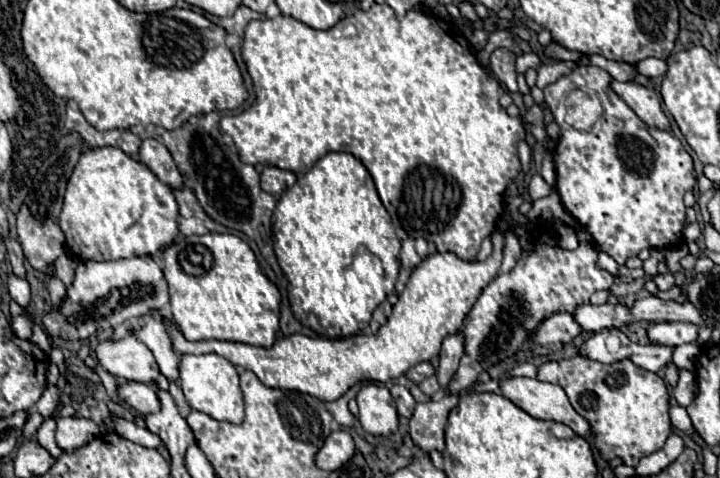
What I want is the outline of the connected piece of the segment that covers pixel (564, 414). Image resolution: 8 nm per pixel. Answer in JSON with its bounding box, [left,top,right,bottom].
[501,377,593,439]

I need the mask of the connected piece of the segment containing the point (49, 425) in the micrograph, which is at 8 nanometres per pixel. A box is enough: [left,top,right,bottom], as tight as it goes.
[37,417,63,459]

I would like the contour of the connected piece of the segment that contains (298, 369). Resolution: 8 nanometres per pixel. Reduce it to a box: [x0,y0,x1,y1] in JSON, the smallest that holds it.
[165,249,501,401]

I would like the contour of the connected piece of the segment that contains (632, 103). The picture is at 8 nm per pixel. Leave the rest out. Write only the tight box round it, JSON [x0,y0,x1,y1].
[611,81,669,131]

